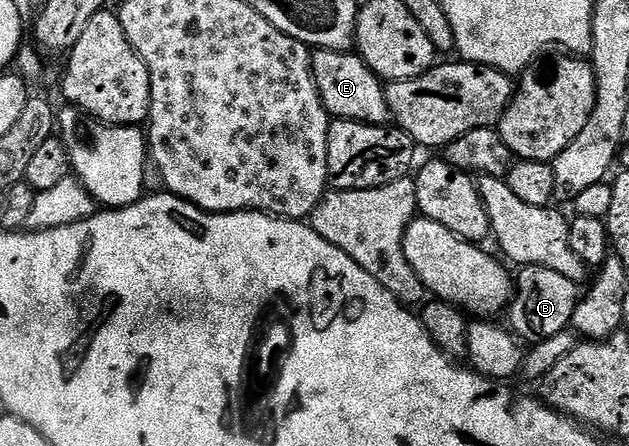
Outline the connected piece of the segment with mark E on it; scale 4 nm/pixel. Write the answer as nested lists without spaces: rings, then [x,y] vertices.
[[[316,49],[312,53],[312,74],[329,118],[361,121],[364,125],[388,125],[392,121],[385,86],[355,52]]]

